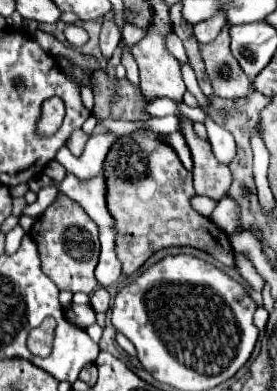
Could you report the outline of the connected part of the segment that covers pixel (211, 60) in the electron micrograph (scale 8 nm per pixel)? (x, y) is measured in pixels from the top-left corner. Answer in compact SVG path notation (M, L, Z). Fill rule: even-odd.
M228 26L218 34L218 38L206 46L200 46L200 54L206 62L206 72L210 76L214 96L220 98L244 98L250 92L250 80L242 72L238 60L230 52Z

